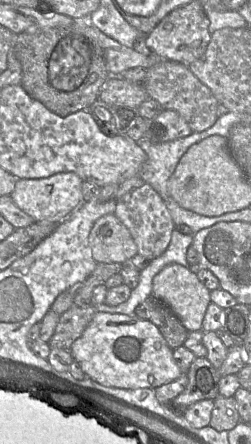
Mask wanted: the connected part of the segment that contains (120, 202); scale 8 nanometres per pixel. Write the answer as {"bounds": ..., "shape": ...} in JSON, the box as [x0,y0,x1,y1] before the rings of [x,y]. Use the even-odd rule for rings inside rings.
{"bounds":[114,183,175,261],"shape":[[[145,183],[117,199],[114,214],[130,231],[139,255],[151,261],[165,252],[175,223],[164,200],[151,185]]]}

